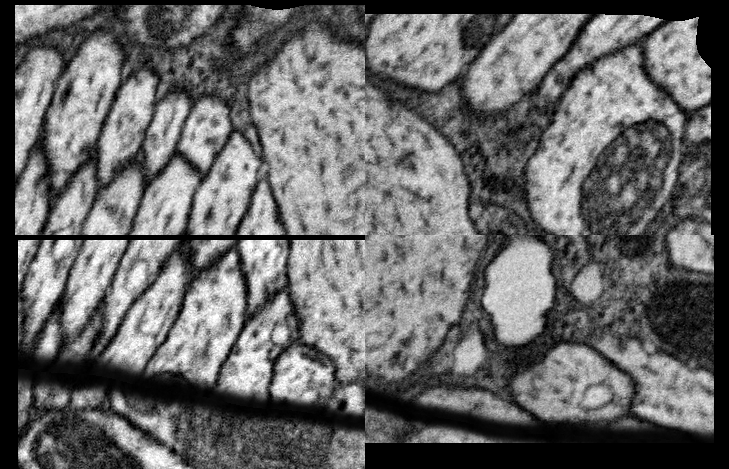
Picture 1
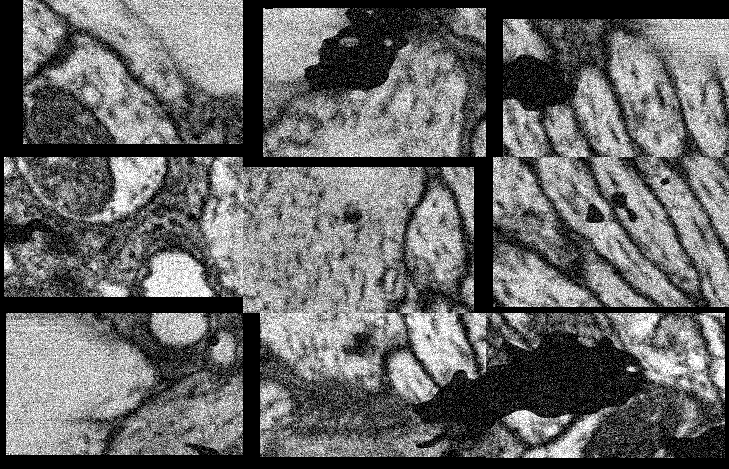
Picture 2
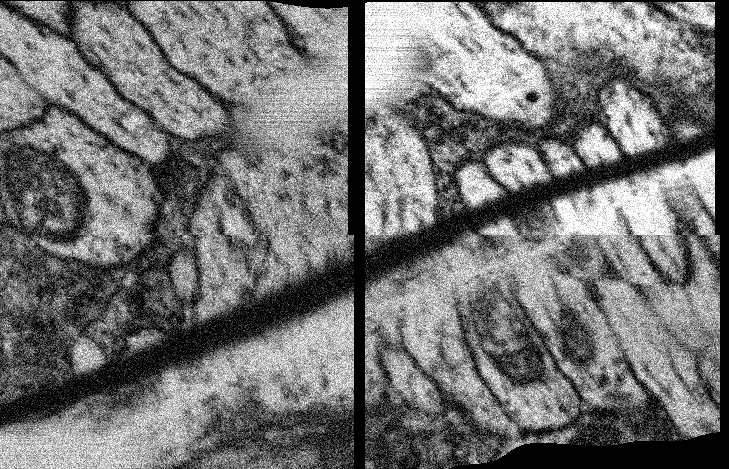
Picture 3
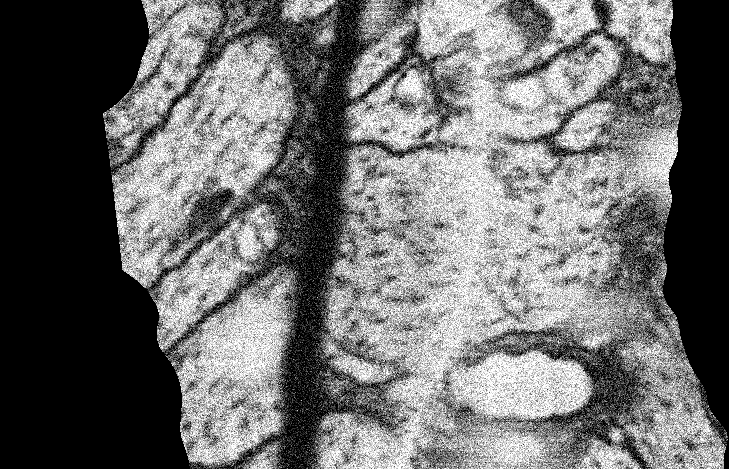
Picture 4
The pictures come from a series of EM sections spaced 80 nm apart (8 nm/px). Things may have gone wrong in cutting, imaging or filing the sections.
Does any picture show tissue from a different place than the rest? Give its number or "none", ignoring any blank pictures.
none

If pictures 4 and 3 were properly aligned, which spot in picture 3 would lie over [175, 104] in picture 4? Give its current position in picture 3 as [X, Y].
[514, 35]

